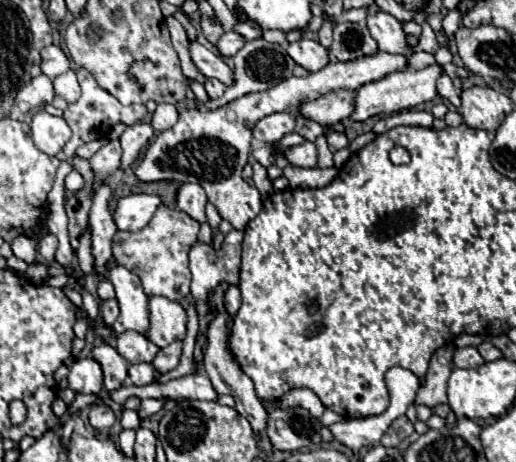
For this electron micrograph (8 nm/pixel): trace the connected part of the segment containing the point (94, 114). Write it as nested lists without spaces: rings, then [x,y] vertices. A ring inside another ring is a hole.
[[[80,68],[78,72],[78,82],[80,82],[80,88],[82,88],[82,96],[74,102],[74,104],[68,104],[68,108],[64,110],[64,120],[68,122],[70,130],[72,130],[72,138],[68,140],[68,144],[64,146],[64,154],[66,156],[72,156],[82,144],[86,142],[92,142],[92,140],[102,140],[102,138],[108,138],[110,130],[114,124],[122,122],[126,126],[132,126],[132,124],[138,124],[142,122],[146,116],[148,116],[148,110],[144,104],[130,104],[130,106],[124,106],[120,104],[110,92],[106,92],[104,88],[98,86],[96,78],[86,70],[86,68]]]

